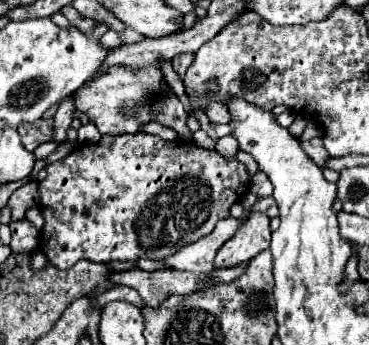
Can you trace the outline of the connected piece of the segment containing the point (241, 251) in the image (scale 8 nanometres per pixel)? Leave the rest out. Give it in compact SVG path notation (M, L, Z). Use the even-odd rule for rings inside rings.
M251 214L247 222L235 232L233 238L227 240L215 254L213 268L231 268L249 262L259 252L267 250L271 242L271 228L269 216L265 214Z

